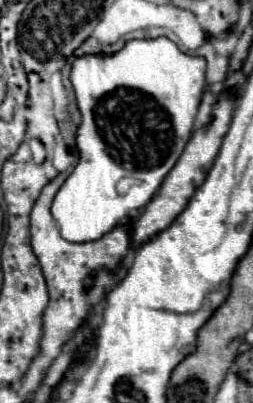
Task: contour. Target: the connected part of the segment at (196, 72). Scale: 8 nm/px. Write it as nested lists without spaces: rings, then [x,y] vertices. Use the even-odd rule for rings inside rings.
[[[168,38],[130,40],[122,50],[110,56],[100,52],[76,58],[70,70],[70,82],[82,114],[76,130],[76,148],[80,152],[80,160],[56,194],[52,216],[58,222],[60,234],[66,230],[66,238],[70,234],[74,240],[98,240],[108,230],[114,230],[118,224],[122,224],[134,210],[142,210],[152,200],[152,194],[160,188],[166,174],[178,162],[188,142],[202,100],[202,90],[206,86],[206,58],[184,54]],[[126,176],[140,178],[142,184],[134,186],[130,194],[118,196],[116,182]]]

